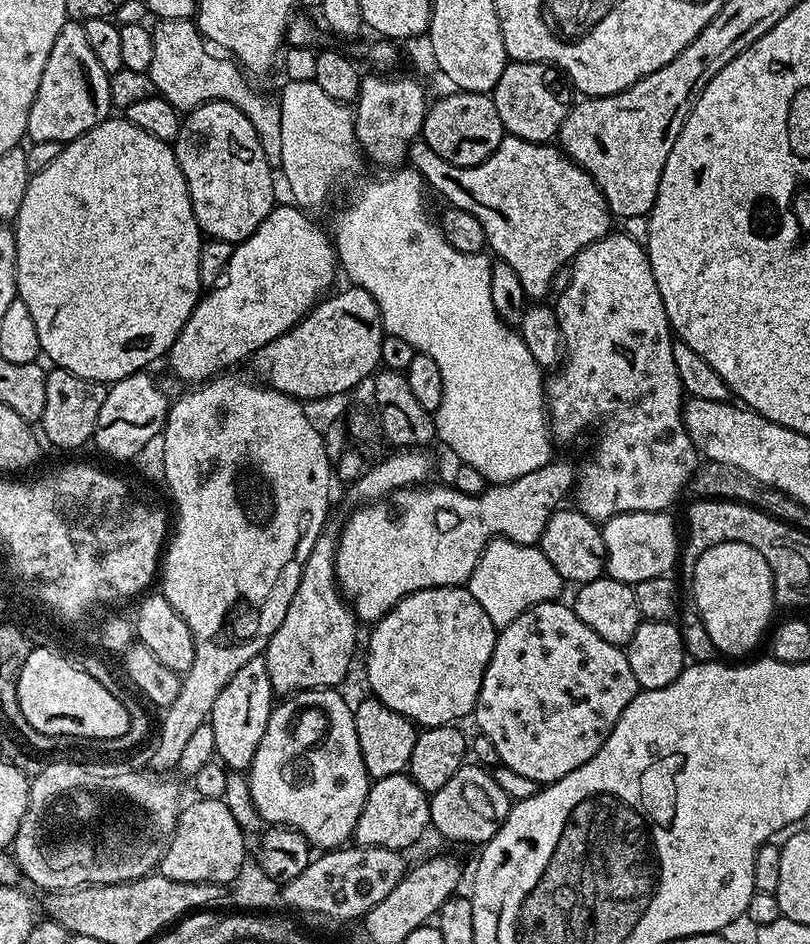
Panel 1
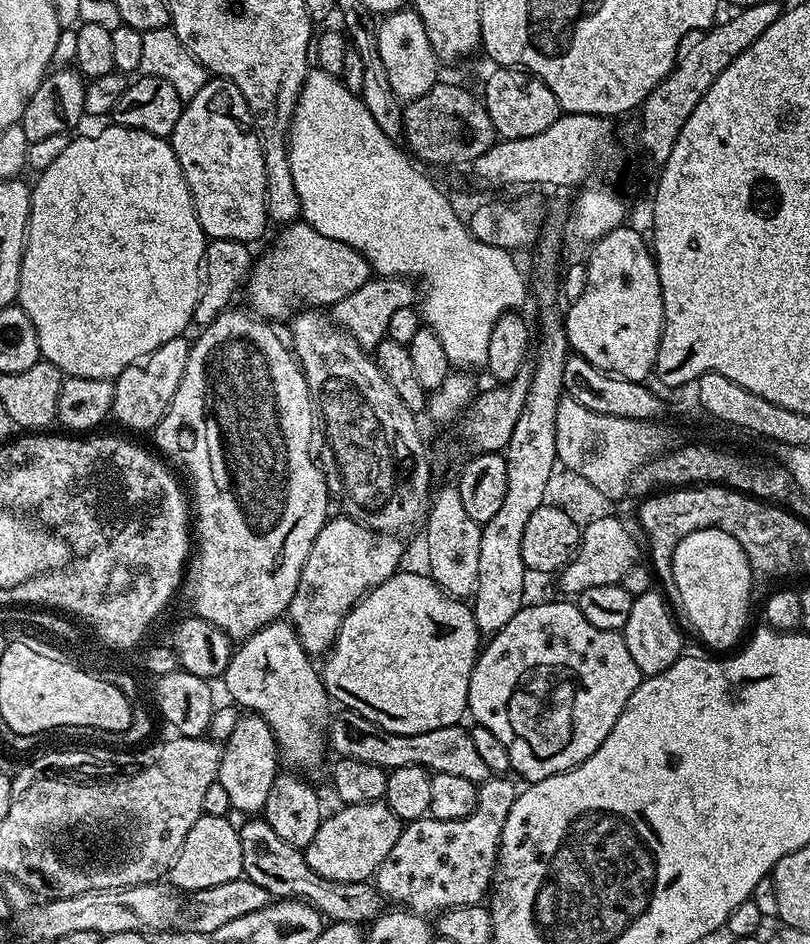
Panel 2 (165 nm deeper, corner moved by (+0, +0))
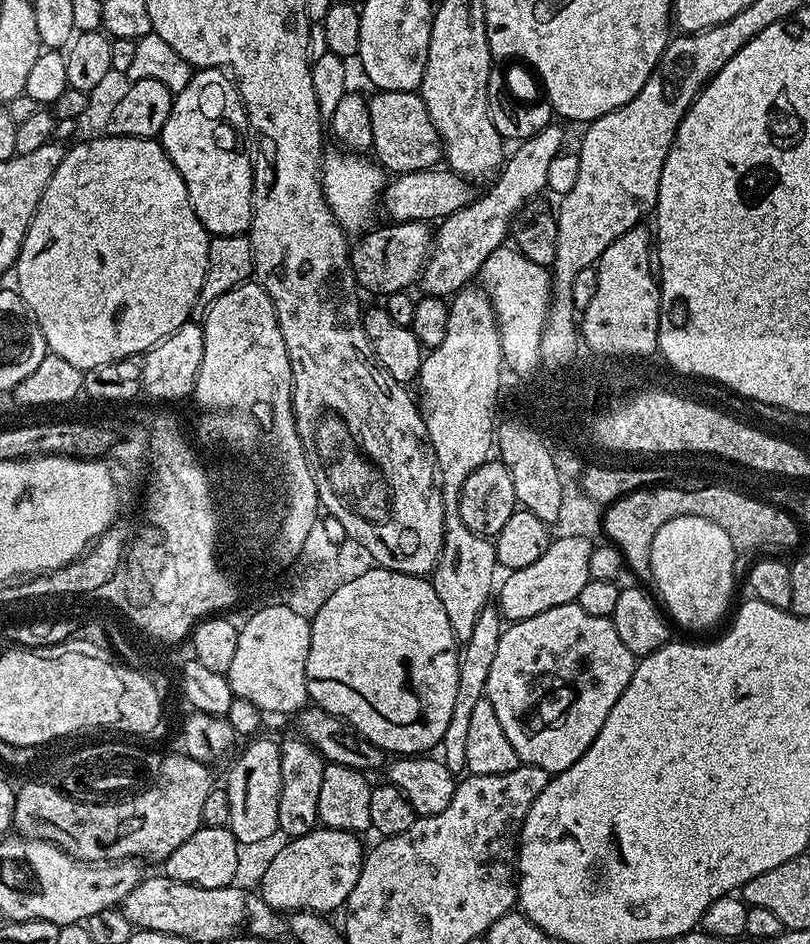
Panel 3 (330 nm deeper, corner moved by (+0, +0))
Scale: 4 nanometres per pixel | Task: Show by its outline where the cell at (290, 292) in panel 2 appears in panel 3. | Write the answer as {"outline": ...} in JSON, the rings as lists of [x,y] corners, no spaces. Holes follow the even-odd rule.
{"outline":[[[419,220],[392,222],[387,226],[389,228],[380,228],[377,232],[365,231],[365,236],[357,244],[355,241],[350,248],[350,263],[357,285],[379,298],[411,289],[411,284],[415,285],[419,281],[420,273],[428,263],[428,253],[432,251],[434,239],[433,229]]]}

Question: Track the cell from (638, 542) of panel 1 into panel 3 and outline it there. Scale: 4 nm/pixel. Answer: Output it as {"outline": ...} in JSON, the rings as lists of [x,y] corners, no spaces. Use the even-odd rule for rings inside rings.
{"outline":[[[560,534],[549,543],[542,558],[530,562],[530,566],[511,569],[505,575],[508,577],[504,581],[501,579],[498,584],[498,611],[501,617],[508,622],[525,620],[554,606],[575,602],[578,594],[582,594],[582,586],[586,586],[588,581],[593,547],[593,541],[589,537]]]}

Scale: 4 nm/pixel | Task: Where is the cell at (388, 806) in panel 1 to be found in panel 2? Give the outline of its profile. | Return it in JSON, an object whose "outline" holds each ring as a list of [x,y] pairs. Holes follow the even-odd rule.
{"outline":[[[383,800],[345,804],[337,809],[333,816],[325,815],[321,819],[318,834],[314,834],[314,839],[302,849],[304,858],[310,870],[324,879],[338,883],[371,881],[386,854],[394,850],[394,842],[398,842],[402,822]]]}

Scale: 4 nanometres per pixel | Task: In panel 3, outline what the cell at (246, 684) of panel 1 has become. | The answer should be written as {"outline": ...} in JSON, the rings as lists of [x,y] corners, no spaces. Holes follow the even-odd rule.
{"outline":[[[253,739],[240,752],[240,757],[233,764],[226,787],[230,798],[229,828],[235,834],[237,843],[260,844],[277,835],[278,824],[278,798],[281,790],[281,762],[280,745],[274,739]]]}

